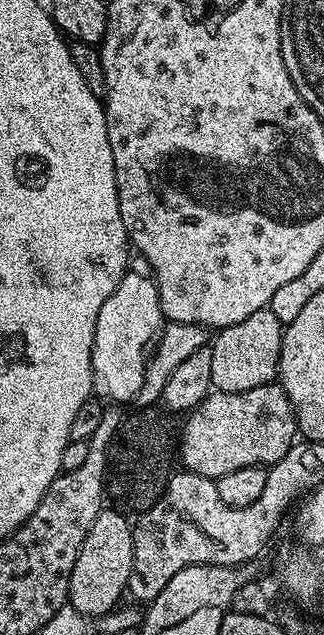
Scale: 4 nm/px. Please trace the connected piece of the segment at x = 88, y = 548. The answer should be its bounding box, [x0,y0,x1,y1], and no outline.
[68,508,134,618]

